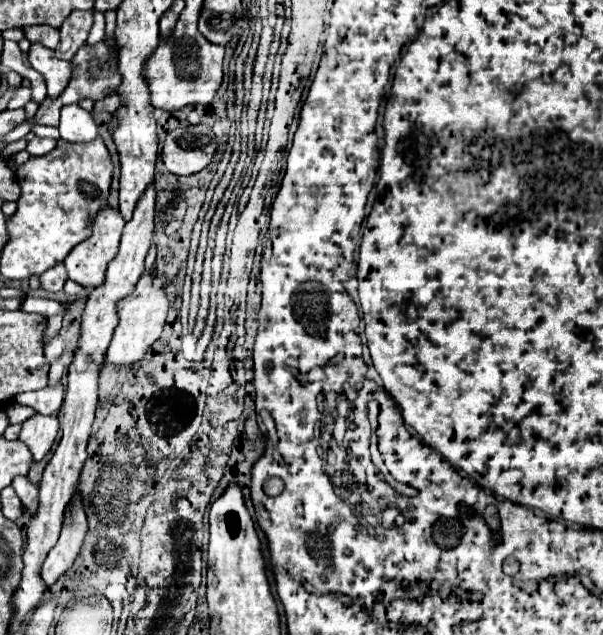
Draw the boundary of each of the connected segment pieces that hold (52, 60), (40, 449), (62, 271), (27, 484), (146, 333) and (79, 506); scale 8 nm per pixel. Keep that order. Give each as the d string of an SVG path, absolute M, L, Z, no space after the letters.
M33 43L27 51L27 59L35 71L39 71L47 81L47 93L49 97L61 95L65 85L69 83L69 77L73 75L73 69L69 69L69 61L57 59L53 49Z
M33 415L23 423L19 439L29 447L33 459L41 461L51 451L57 437L57 429L59 429L57 417Z
M57 263L53 269L45 271L41 275L41 287L47 291L47 293L59 293L67 281L67 269L63 263Z
M17 477L13 481L13 489L17 493L17 497L21 499L21 503L25 505L25 509L35 515L37 507L39 507L39 485L31 483L27 477Z
M145 273L137 281L137 289L129 297L119 301L119 325L117 325L111 345L107 349L105 363L131 365L131 363L139 361L145 355L145 351L161 337L161 331L163 331L165 319L167 319L167 309L169 309L169 301L167 301L165 289L155 287L153 279Z
M75 493L71 505L65 511L59 541L53 547L53 551L47 555L41 569L41 579L45 587L51 587L73 565L83 545L85 533L87 533L87 517L83 513L83 503L81 503L79 493Z

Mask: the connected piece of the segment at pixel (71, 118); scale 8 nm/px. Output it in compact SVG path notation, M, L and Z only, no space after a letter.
M73 103L73 105L65 105L65 109L61 109L59 133L61 133L61 139L71 141L71 143L93 141L97 137L97 125L95 125L91 113L87 113L77 103Z

